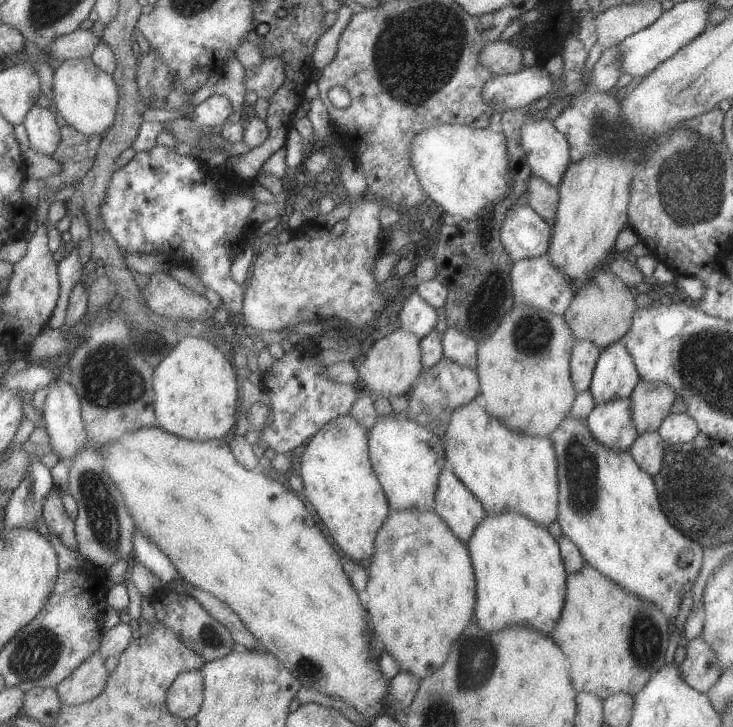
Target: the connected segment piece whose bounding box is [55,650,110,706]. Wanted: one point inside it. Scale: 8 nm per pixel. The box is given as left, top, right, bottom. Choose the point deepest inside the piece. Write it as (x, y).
(89, 680)

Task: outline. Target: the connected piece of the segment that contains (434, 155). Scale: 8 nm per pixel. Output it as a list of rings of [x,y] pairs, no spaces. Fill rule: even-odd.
[[[433,125],[418,132],[410,142],[409,158],[411,168],[417,175],[424,193],[447,214],[456,219],[472,219],[483,212],[490,203],[498,203],[514,194],[509,184],[509,161],[507,158],[507,139],[503,132],[491,129],[474,129],[467,125]]]

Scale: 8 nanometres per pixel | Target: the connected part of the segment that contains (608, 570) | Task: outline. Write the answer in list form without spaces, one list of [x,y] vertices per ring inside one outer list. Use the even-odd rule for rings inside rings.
[[[571,412],[560,422],[560,425],[553,430],[549,435],[551,442],[554,446],[554,451],[557,459],[557,478],[558,478],[558,517],[557,521],[562,528],[562,533],[579,549],[583,560],[591,565],[596,571],[599,571],[603,576],[606,576],[609,580],[612,580],[620,587],[624,587],[624,590],[638,596],[650,603],[653,603],[656,607],[659,607],[664,615],[673,622],[679,611],[680,605],[687,592],[693,589],[694,584],[699,576],[702,568],[704,548],[694,542],[692,538],[688,538],[684,532],[680,532],[676,526],[670,524],[670,520],[666,518],[666,514],[662,512],[661,501],[658,497],[656,484],[653,477],[647,474],[638,464],[634,461],[631,453],[628,451],[620,451],[610,449],[603,446],[600,442],[593,439],[592,434],[589,432],[587,423],[581,419],[576,419],[571,416]]]

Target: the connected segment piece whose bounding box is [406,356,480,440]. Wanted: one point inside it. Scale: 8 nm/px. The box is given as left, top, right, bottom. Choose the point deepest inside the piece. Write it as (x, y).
(439, 391)

